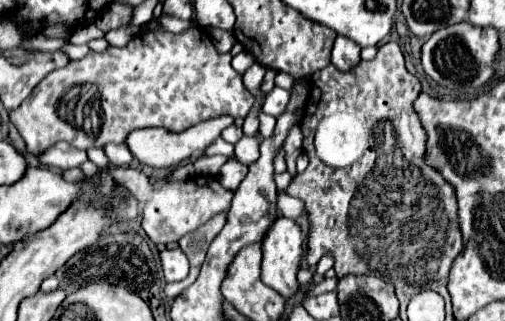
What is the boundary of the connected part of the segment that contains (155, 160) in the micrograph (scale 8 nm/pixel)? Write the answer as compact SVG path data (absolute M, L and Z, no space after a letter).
M223 115L223 117L215 117L215 119L209 119L209 121L203 121L203 123L197 123L185 131L169 131L169 129L163 129L163 127L149 127L149 129L137 129L133 131L129 137L127 137L127 147L129 151L133 153L133 157L139 159L139 163L143 165L149 165L149 167L175 167L179 161L195 155L195 153L203 153L203 149L213 143L221 131L225 127L229 127L233 123L233 117L229 115Z

